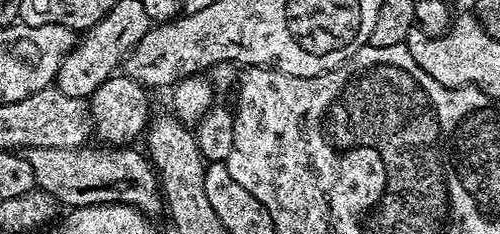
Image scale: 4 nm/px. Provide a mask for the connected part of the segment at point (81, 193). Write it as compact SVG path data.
M127 146L110 148L29 148L25 155L33 166L33 178L42 191L67 208L84 208L99 204L128 204L143 215L154 216L165 206L158 176L148 157L139 149Z

